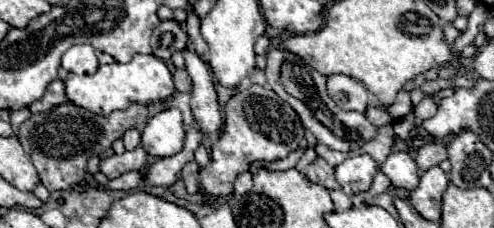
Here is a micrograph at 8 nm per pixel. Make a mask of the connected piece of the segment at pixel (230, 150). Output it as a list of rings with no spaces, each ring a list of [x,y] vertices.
[[[251,84],[239,90],[225,106],[225,126],[211,148],[211,162],[199,172],[199,184],[205,192],[227,196],[233,192],[237,174],[247,172],[253,160],[279,160],[297,150],[305,138],[305,128],[297,112],[283,102],[273,90]]]

